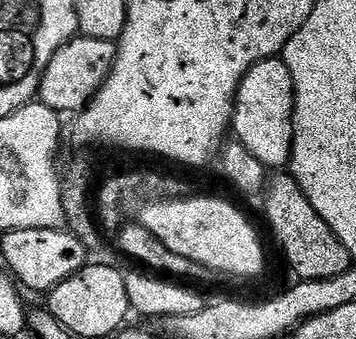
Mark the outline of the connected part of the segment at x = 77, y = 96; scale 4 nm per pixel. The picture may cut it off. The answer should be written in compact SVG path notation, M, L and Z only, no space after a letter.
M83 35L71 37L66 44L58 47L58 51L54 51L54 57L50 59L50 63L46 63L46 71L40 80L39 104L50 107L55 113L61 115L67 115L67 113L75 115L81 109L85 109L92 100L92 94L103 85L104 78L112 72L112 65L116 62L116 47L117 42L106 39L94 39Z

